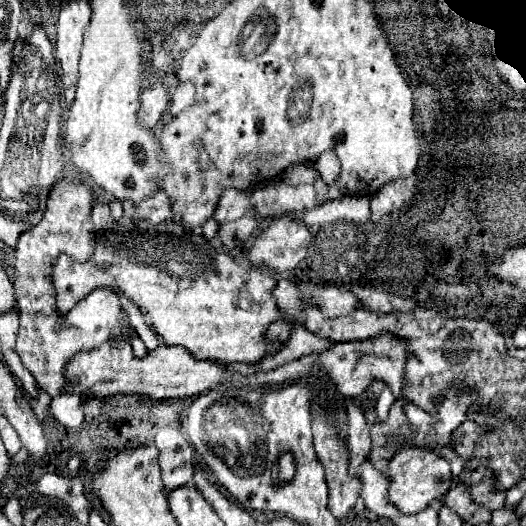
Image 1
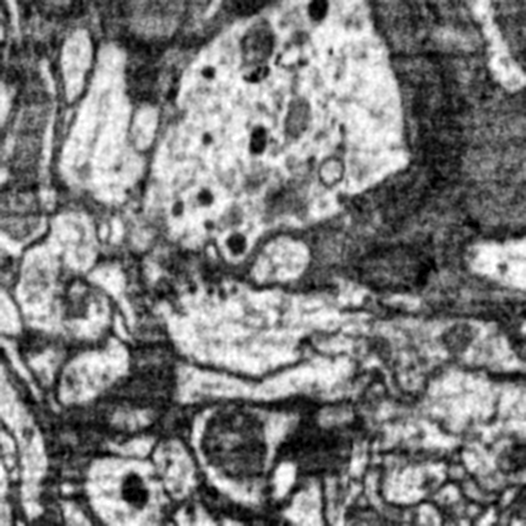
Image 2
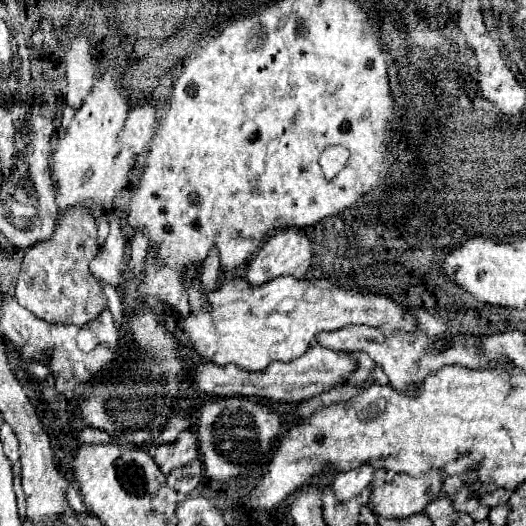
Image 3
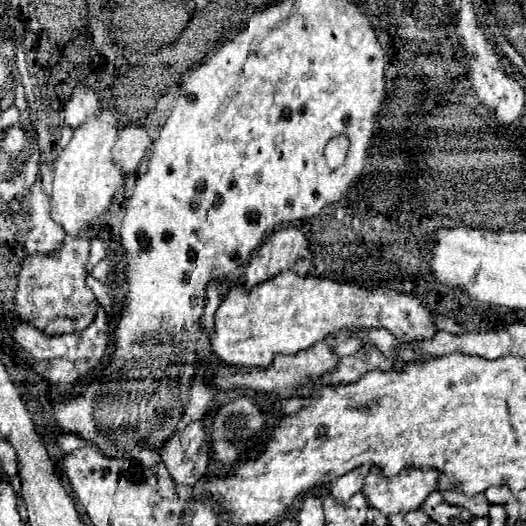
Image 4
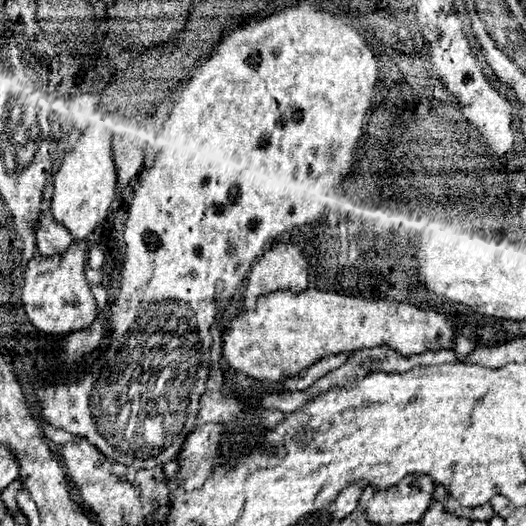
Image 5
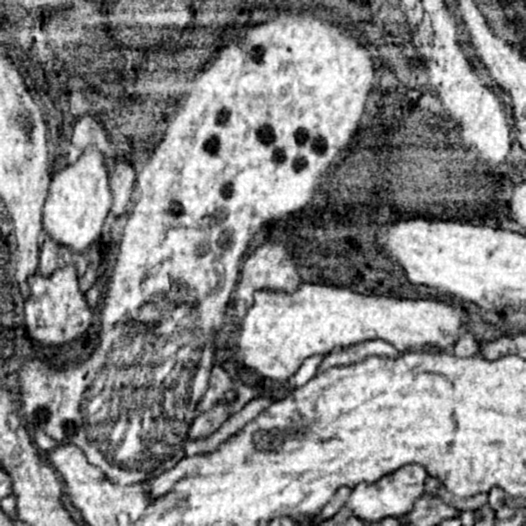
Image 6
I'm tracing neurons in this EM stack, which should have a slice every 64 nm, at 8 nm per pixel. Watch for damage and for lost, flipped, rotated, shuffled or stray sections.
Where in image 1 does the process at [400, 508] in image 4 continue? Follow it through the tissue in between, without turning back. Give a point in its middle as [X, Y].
[417, 477]

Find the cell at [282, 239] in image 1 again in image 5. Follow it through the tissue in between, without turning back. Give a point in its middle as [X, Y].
[284, 269]

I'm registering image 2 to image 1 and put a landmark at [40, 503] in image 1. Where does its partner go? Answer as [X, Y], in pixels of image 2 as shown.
[40, 512]

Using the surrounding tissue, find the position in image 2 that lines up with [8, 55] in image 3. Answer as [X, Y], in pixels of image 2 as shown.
[8, 64]

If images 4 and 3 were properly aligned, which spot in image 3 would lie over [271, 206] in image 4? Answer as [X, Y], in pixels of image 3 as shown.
[269, 213]

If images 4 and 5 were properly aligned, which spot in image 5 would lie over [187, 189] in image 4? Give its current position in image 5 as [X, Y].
[193, 183]

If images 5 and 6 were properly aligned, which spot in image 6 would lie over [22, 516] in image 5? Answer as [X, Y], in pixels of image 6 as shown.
[20, 522]

